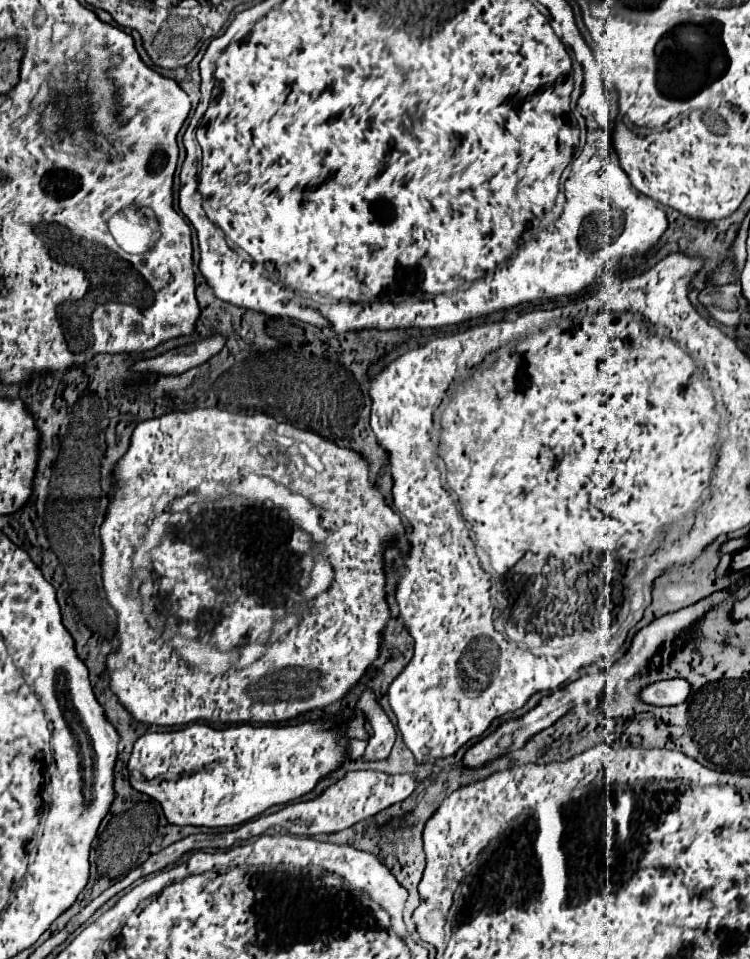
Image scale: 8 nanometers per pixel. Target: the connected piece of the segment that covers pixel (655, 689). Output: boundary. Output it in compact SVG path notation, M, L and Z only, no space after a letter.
M669 679L659 681L657 685L649 685L641 691L641 699L653 705L679 705L689 697L691 685L685 679Z

